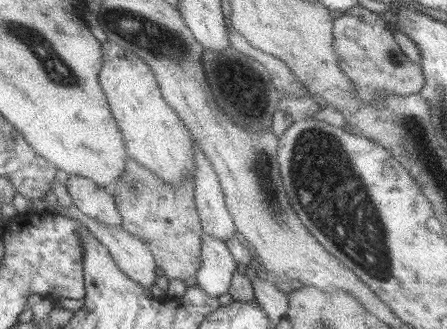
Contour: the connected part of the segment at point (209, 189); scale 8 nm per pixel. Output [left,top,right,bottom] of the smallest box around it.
[193,144,238,241]

